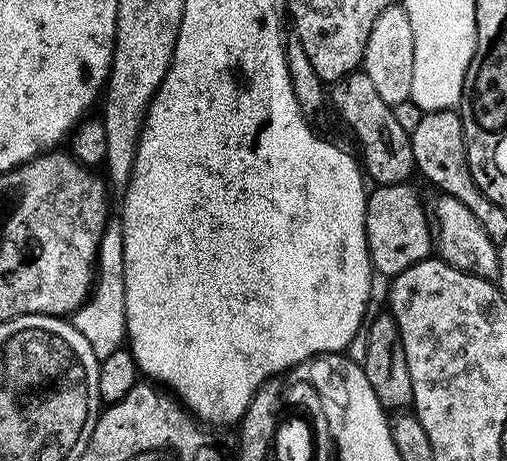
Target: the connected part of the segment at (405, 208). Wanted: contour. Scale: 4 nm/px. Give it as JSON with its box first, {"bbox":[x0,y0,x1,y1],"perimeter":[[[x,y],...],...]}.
{"bbox":[365,184,431,279],"perimeter":[[[412,184],[377,185],[365,198],[365,247],[367,261],[382,273],[386,279],[398,277],[407,267],[416,261],[426,260],[431,253],[431,217],[425,214],[417,193],[412,189]]]}

